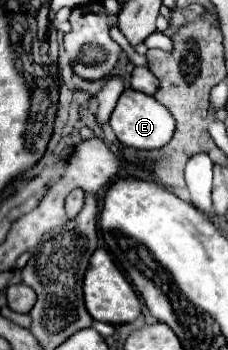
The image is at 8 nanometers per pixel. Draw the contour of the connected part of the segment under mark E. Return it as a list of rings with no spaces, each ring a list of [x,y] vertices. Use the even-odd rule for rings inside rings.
[[[126,89],[120,95],[118,103],[116,103],[116,109],[112,111],[110,127],[114,129],[114,133],[116,133],[116,137],[122,145],[150,151],[150,149],[164,147],[172,139],[172,135],[174,135],[174,117],[154,97],[150,97],[146,93],[140,93],[140,91],[134,91],[134,89]]]

